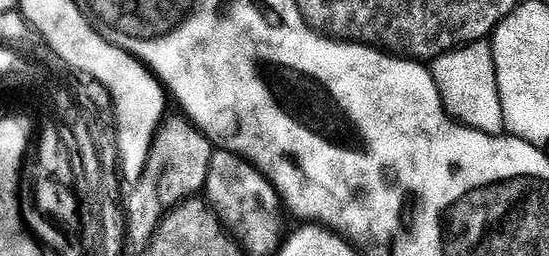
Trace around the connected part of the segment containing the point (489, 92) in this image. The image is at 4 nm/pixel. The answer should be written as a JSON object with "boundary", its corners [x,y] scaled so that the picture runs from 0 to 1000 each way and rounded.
{"boundary":[[[885,160],[843,180],[836,195],[798,223],[787,254],[785,285],[791,316],[798,324],[814,441],[849,500],[874,508],[876,520],[893,531],[909,531],[920,488],[898,180]]]}

